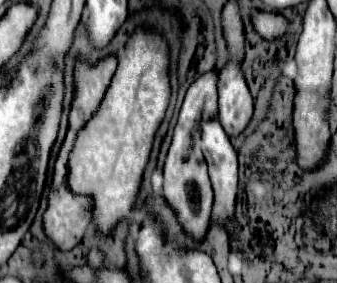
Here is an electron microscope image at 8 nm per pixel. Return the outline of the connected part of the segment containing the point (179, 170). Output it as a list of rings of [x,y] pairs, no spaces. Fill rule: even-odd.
[[[209,71],[201,75],[185,95],[185,101],[179,111],[179,119],[173,131],[173,141],[169,153],[165,157],[163,167],[163,195],[175,209],[183,229],[191,233],[195,239],[201,239],[207,233],[211,207],[213,207],[213,187],[207,175],[207,163],[201,151],[201,121],[203,117],[211,117],[217,113],[217,73]]]

